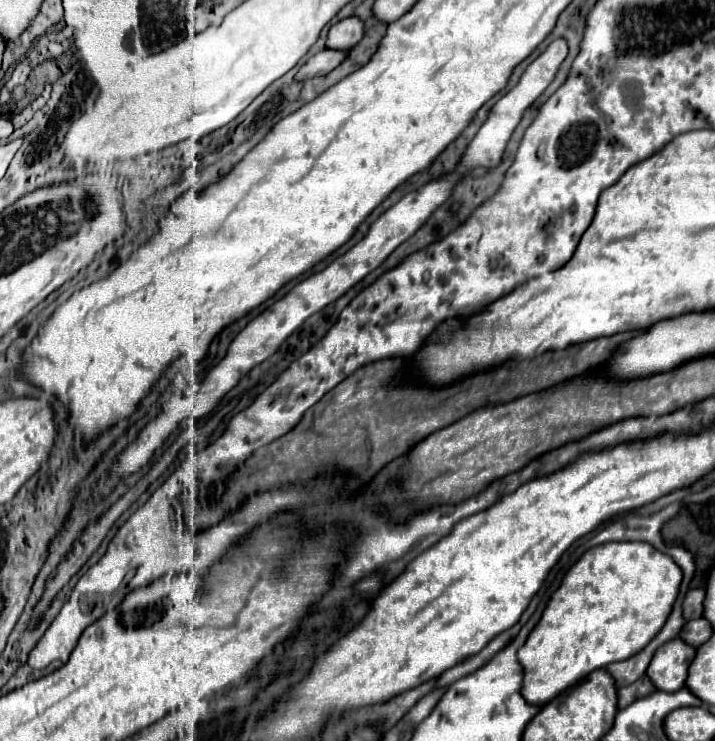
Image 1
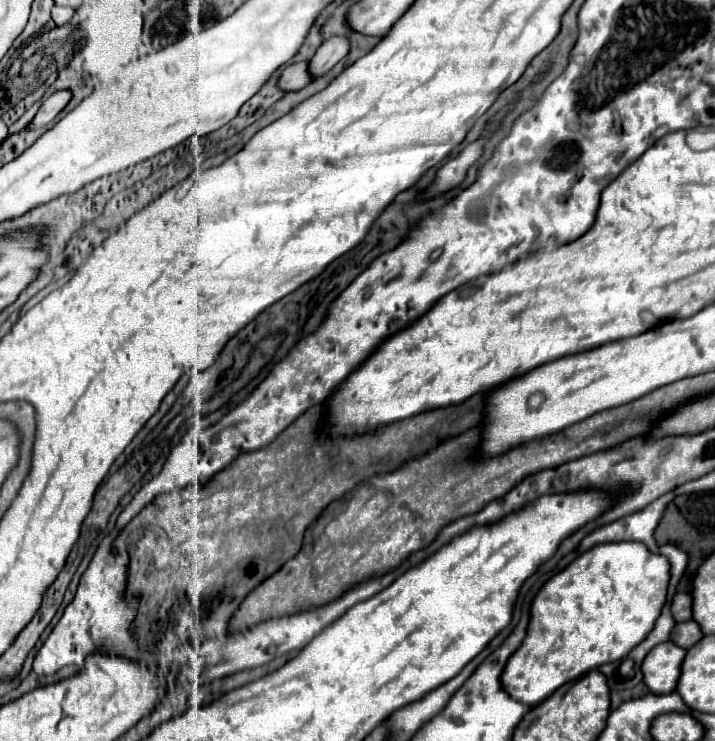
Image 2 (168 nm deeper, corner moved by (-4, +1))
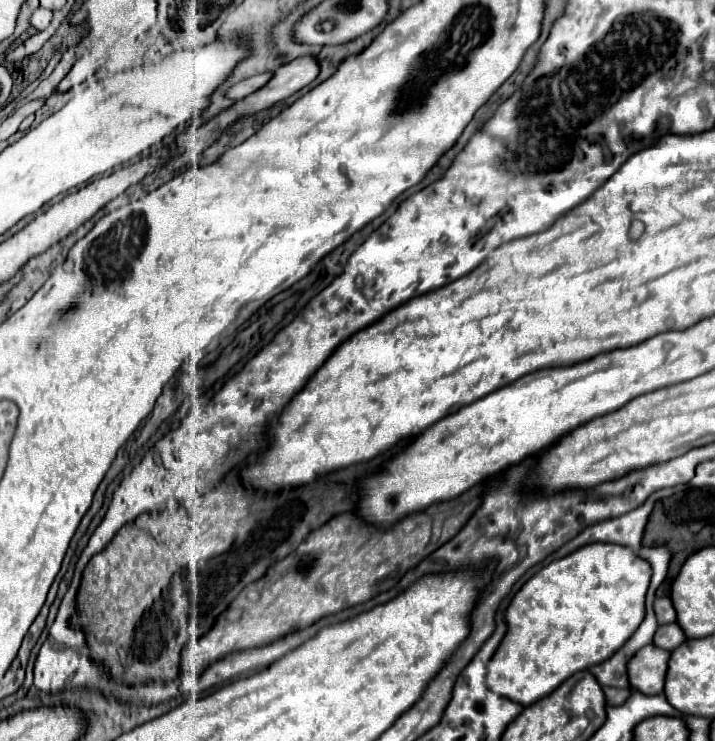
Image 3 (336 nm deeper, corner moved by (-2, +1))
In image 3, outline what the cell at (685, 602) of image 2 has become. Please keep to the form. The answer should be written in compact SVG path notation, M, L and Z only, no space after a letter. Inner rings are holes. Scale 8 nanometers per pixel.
M669 597L655 599L655 613L657 613L657 619L659 619L661 625L665 625L665 623L675 623L675 621L677 621L677 613L675 613L673 601L671 601Z

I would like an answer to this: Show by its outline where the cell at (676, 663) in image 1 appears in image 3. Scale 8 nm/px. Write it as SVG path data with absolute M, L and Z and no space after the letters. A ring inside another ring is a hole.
M655 645L639 649L631 659L631 665L627 665L631 687L643 691L643 695L659 695L665 685L669 657L671 653L657 649Z

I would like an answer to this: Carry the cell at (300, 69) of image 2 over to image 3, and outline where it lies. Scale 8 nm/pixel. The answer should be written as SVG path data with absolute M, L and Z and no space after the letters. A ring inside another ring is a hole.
M269 71L269 73L255 75L255 77L251 77L251 79L245 79L245 81L241 81L239 85L231 87L231 89L227 91L227 95L229 95L229 97L235 97L235 99L239 99L239 97L243 99L243 97L247 97L247 95L259 91L261 87L265 87L265 85L271 81L271 77L273 77L273 73Z

